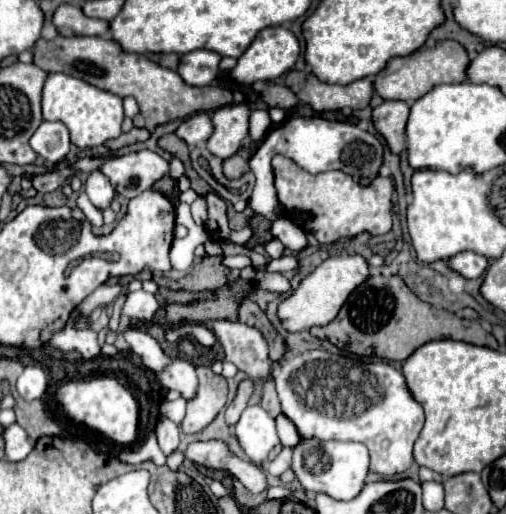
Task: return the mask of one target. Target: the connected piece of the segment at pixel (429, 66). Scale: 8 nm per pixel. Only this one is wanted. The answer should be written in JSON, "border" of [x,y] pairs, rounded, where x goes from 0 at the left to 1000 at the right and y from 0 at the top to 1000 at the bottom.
{"border":[[[877,78],[854,93],[830,93],[802,113],[775,113],[775,121],[771,121],[775,132],[767,128],[759,140],[751,140],[739,152],[739,171],[759,195],[798,195],[798,198],[814,202],[818,195],[834,191],[842,179],[850,179],[850,171],[858,171],[866,163],[917,160],[925,125],[929,125],[929,113],[925,113],[925,101],[917,97],[917,89],[897,78]]]}

